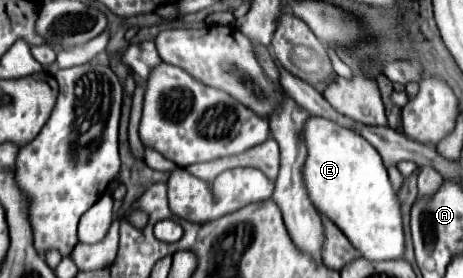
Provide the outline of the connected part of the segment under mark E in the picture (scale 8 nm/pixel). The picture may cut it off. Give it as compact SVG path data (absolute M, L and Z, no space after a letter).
M310 118L306 124L308 158L304 182L314 208L326 214L366 260L402 260L404 228L400 200L394 192L380 154L354 130Z

